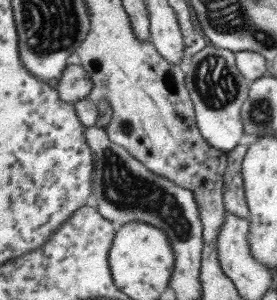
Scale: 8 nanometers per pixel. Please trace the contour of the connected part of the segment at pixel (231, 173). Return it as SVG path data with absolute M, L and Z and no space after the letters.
M238 144L226 152L226 165L222 174L222 203L227 213L248 218L248 208L242 185L241 163L247 150L247 145Z

